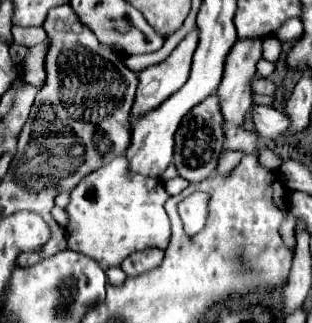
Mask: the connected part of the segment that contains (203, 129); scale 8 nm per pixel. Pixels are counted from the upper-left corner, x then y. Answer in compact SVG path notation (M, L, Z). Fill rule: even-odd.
M209 95L205 101L195 105L187 117L183 117L181 127L175 133L175 153L173 153L173 163L183 179L189 183L199 183L215 173L217 159L221 155L221 145L223 145L223 117L219 113L219 101L213 95Z

